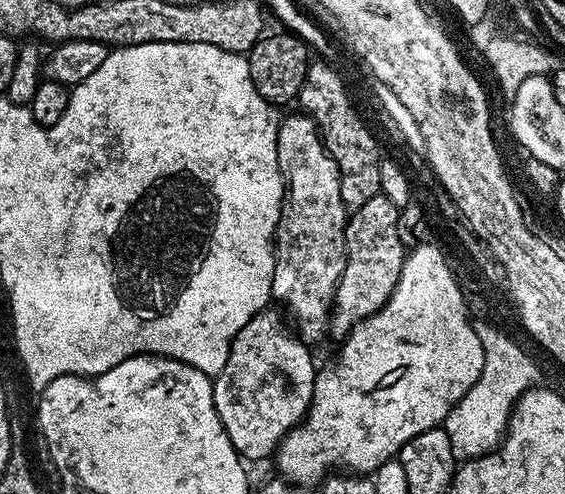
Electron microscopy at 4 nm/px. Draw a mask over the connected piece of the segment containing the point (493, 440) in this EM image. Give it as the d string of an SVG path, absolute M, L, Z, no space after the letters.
M518 341L513 345L506 345L506 353L502 353L502 357L490 357L490 353L498 353L498 349L484 349L484 371L480 371L480 379L472 383L464 399L454 404L444 422L448 443L452 443L455 462L465 463L482 457L486 453L494 452L501 445L514 405L535 384L539 376L536 361L534 363L522 349L523 346Z

